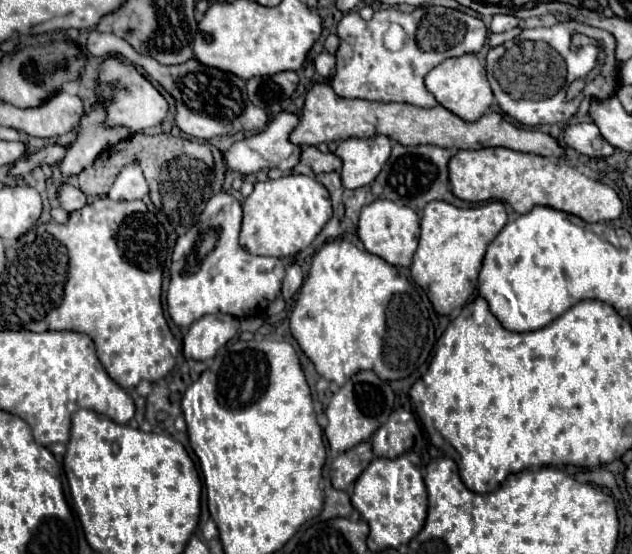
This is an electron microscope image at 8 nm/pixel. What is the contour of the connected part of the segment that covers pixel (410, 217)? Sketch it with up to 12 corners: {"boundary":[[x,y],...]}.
{"boundary":[[387,199],[363,207],[357,233],[369,253],[409,267],[419,215]]}

